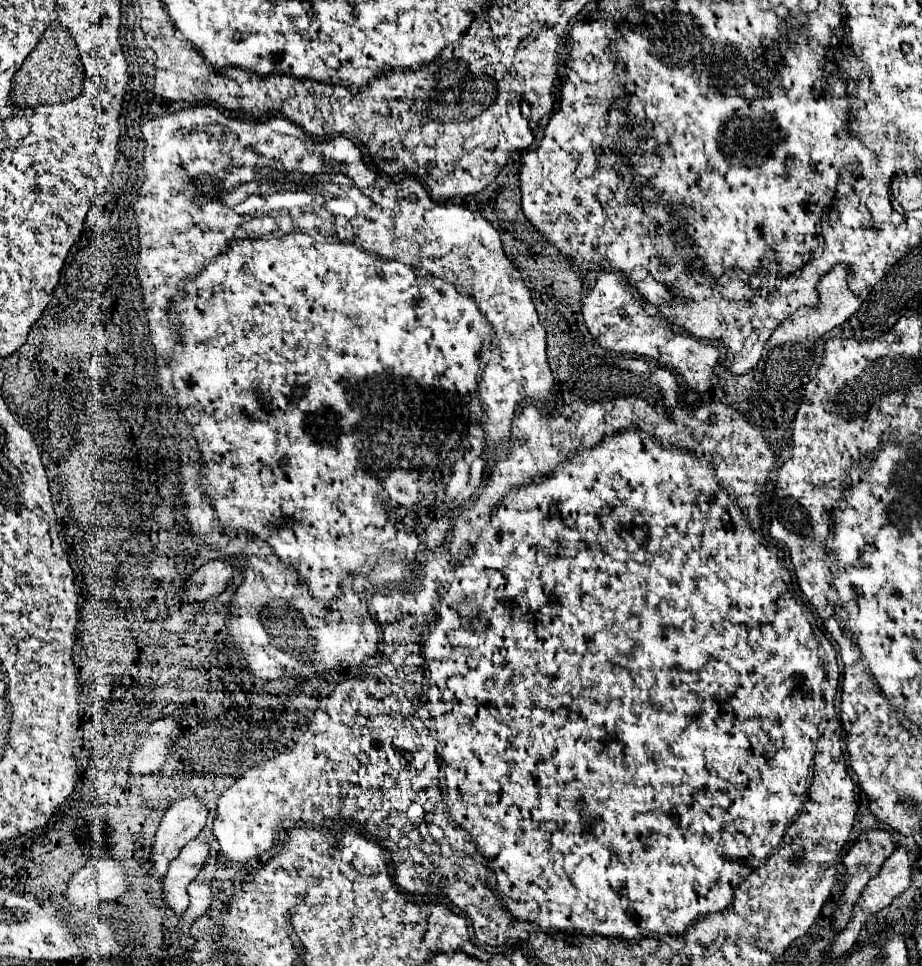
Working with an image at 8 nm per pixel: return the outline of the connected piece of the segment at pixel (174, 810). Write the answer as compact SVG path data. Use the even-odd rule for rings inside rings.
M192 795L172 803L172 807L164 813L152 843L150 861L158 877L166 873L168 863L178 857L180 849L202 831L206 817L208 809Z

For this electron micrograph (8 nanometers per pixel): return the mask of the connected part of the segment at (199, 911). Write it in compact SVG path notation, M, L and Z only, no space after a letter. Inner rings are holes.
M196 881L190 883L188 885L188 895L190 895L190 905L182 913L182 919L178 921L178 939L180 939L182 947L186 947L186 943L188 943L190 925L208 911L210 901L212 901L212 891L204 883L196 883Z

